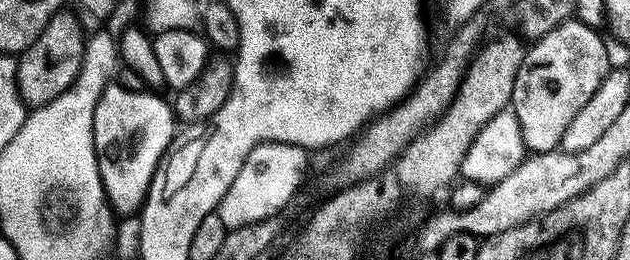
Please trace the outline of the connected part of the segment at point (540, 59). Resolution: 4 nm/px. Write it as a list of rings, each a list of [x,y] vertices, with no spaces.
[[[570,17],[540,36],[537,43],[525,52],[523,65],[515,77],[511,109],[519,117],[519,129],[523,133],[525,150],[529,153],[544,153],[560,148],[567,125],[578,115],[579,109],[595,97],[595,89],[603,85],[609,76],[609,51],[601,40],[602,32]]]

